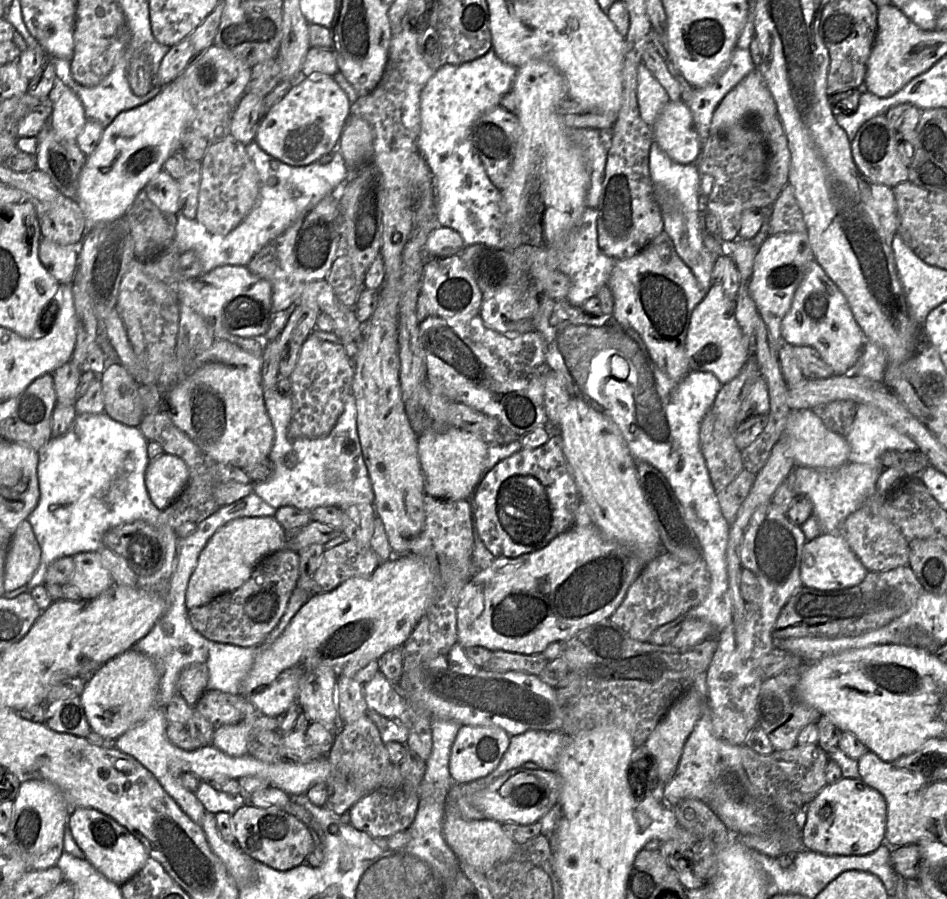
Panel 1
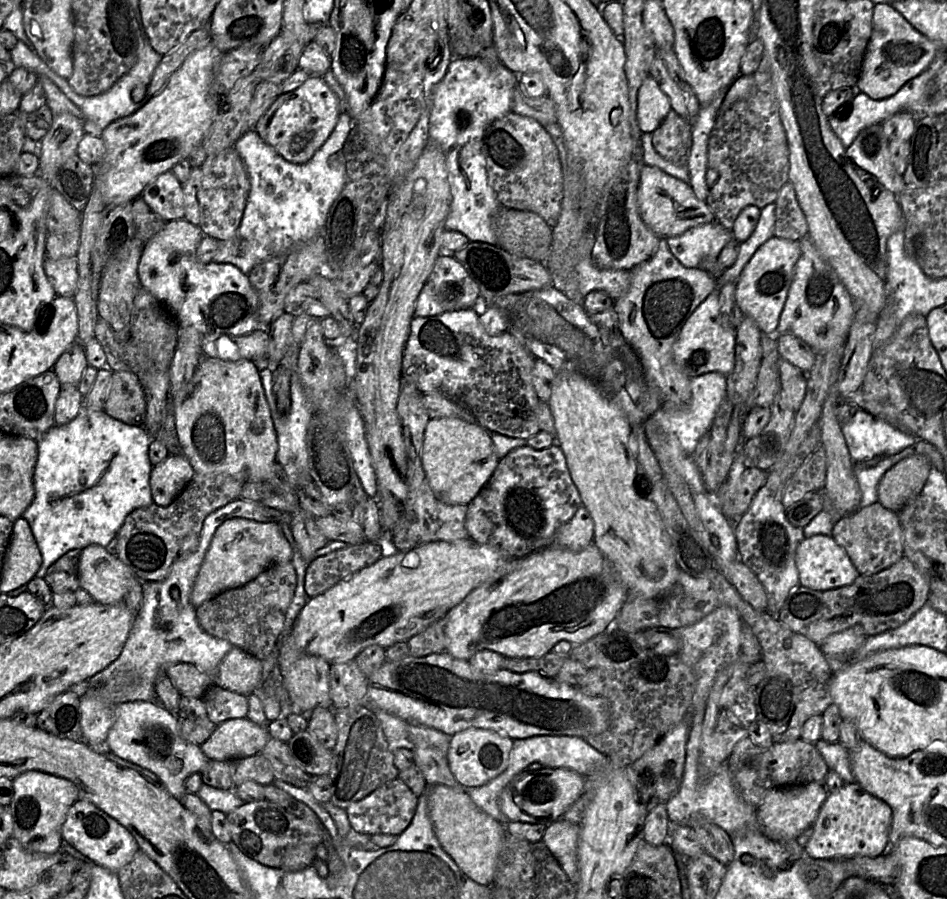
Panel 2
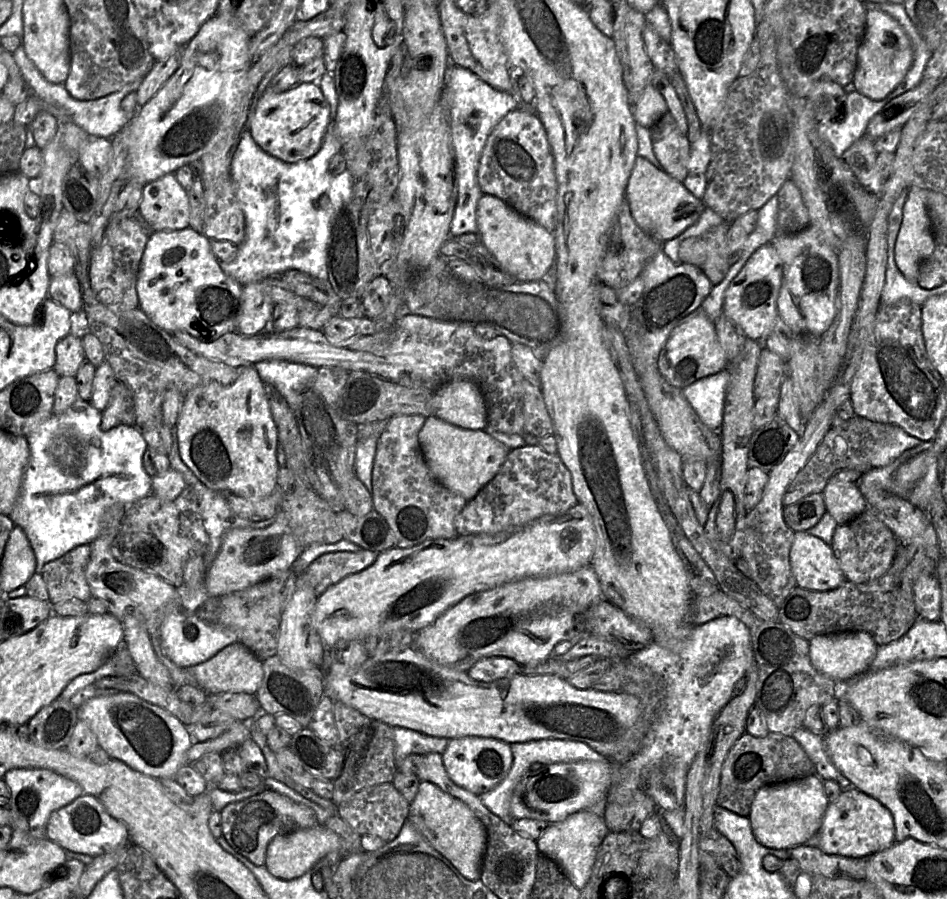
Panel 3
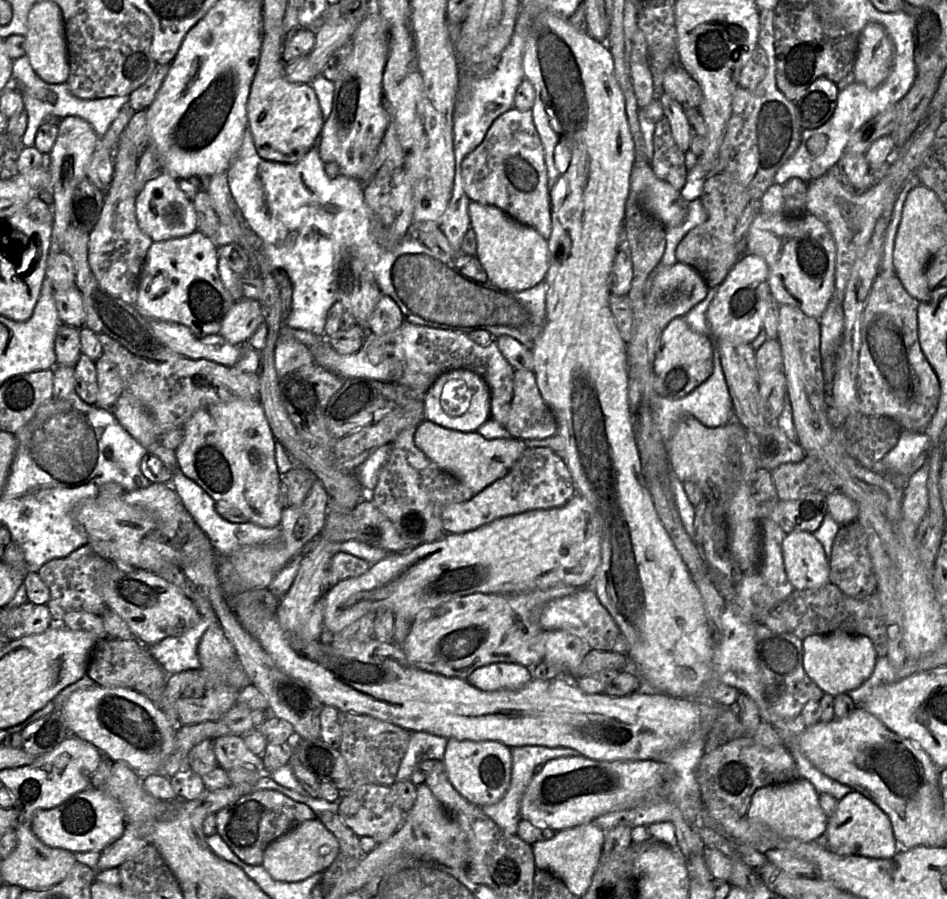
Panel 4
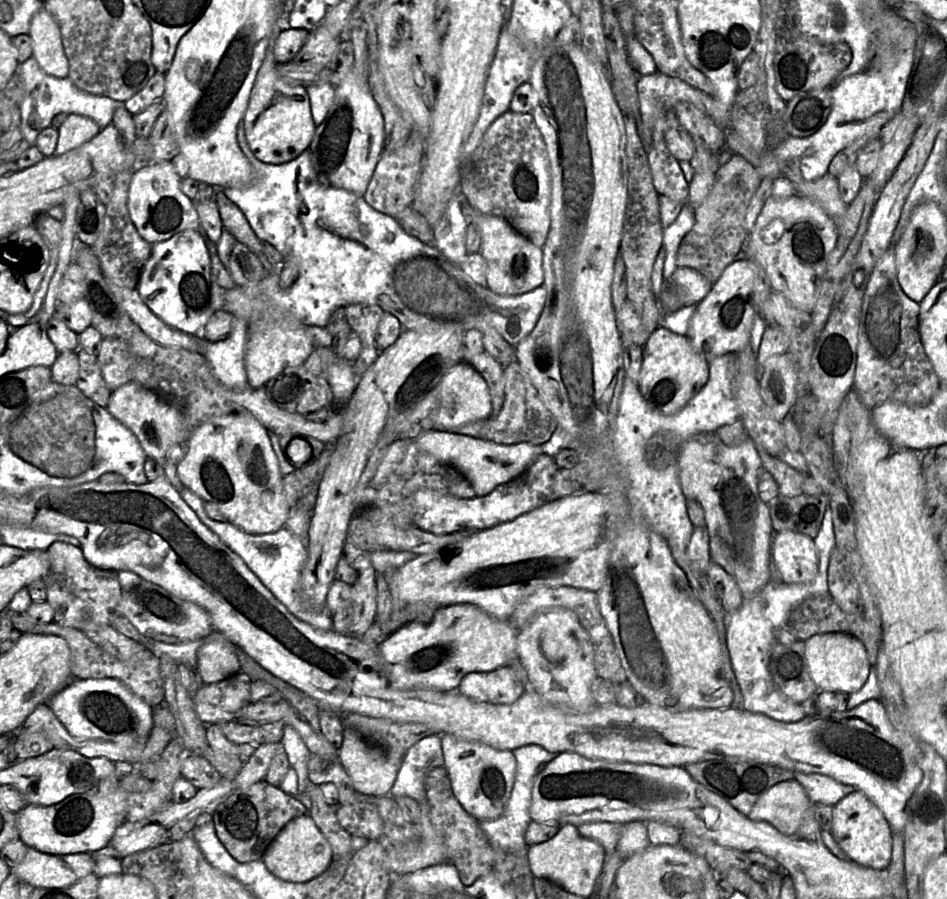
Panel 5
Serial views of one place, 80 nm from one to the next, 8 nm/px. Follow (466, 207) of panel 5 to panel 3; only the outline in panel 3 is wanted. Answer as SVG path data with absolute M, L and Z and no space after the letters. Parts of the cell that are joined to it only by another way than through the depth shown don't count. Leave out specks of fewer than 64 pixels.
M483 195L477 203L479 241L489 250L501 268L519 282L543 279L555 263L554 234L521 215L493 195Z

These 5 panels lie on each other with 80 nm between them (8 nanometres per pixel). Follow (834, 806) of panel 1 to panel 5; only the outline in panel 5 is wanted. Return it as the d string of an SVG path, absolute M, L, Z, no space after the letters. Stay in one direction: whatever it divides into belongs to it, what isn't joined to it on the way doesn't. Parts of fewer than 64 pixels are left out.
M851 792L835 805L830 833L849 860L877 870L889 867L893 844L891 826L879 807L863 792Z

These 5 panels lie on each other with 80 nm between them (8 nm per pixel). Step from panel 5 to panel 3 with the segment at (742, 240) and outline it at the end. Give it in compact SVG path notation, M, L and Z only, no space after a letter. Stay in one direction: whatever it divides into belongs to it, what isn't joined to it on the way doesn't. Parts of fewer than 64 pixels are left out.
M723 221L700 236L685 239L678 248L680 261L700 268L713 286L724 279L733 265L727 248L730 226L730 222Z

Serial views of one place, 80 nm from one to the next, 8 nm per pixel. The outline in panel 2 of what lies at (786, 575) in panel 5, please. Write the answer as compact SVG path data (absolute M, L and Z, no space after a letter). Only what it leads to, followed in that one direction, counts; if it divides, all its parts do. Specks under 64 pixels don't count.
M832 534L805 537L797 547L795 563L799 585L813 590L826 591L847 586L860 576L845 549L834 540Z

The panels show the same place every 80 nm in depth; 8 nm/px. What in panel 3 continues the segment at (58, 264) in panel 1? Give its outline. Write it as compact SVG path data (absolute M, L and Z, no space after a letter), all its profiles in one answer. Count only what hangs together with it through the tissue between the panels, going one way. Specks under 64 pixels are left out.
M74 272L50 277L48 297L73 314L82 311L81 287Z

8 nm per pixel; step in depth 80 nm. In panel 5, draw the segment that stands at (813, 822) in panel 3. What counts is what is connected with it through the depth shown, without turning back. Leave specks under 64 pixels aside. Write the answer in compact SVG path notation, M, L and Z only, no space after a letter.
M797 780L772 786L754 804L749 819L764 821L784 835L795 833L812 806L803 786Z

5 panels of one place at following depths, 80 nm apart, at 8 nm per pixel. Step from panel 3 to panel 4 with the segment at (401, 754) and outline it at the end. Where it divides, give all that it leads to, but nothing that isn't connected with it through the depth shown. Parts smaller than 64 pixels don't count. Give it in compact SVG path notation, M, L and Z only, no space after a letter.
M413 731L396 774L396 781L410 780L415 767L426 760L443 762L447 739L428 732Z

